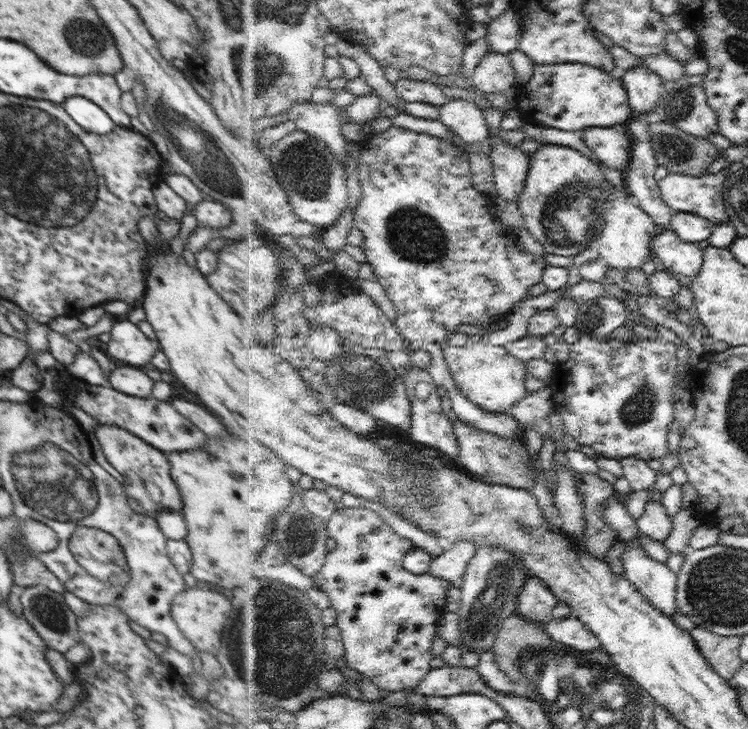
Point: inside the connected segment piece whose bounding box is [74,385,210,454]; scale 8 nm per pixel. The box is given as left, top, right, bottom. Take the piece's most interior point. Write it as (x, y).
(158, 423)

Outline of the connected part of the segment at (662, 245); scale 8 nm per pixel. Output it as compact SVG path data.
M666 229L656 236L653 244L656 256L667 266L668 271L692 278L699 275L703 264L702 250L698 248L698 243L687 242L678 232Z

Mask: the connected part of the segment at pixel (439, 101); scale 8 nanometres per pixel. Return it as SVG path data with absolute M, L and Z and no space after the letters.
M402 75L396 88L400 97L407 103L424 102L442 107L451 102L443 88L431 81L417 81Z

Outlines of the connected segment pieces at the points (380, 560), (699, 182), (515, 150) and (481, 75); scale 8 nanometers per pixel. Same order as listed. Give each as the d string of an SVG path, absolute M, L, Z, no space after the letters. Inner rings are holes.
M344 508L343 510L336 511L336 514L331 518L329 522L329 529L331 536L337 541L337 547L331 551L328 557L328 561L322 572L318 574L317 586L329 593L331 599L331 606L338 612L337 625L342 629L343 637L345 638L347 664L364 674L371 679L378 687L387 691L405 691L412 693L419 684L426 678L429 672L432 672L432 660L434 660L434 654L432 654L432 644L434 644L434 638L438 636L438 620L442 614L446 614L446 606L448 606L448 592L452 590L453 584L444 578L434 576L434 574L416 575L414 572L406 569L405 558L412 552L416 546L414 541L403 538L382 518L382 514L370 510L370 508Z
M728 171L706 173L696 176L690 176L682 173L670 172L664 179L659 181L663 197L673 208L674 212L691 212L707 219L711 224L726 223L730 221L729 214L726 212L723 199L724 185L728 181Z
M493 136L494 152L492 162L494 164L494 175L498 194L502 195L506 201L518 201L522 193L526 190L529 172L532 168L532 155L524 152L518 145L513 146L502 140L502 136Z
M489 52L477 68L474 76L476 87L484 93L508 92L516 84L516 70L509 54Z

